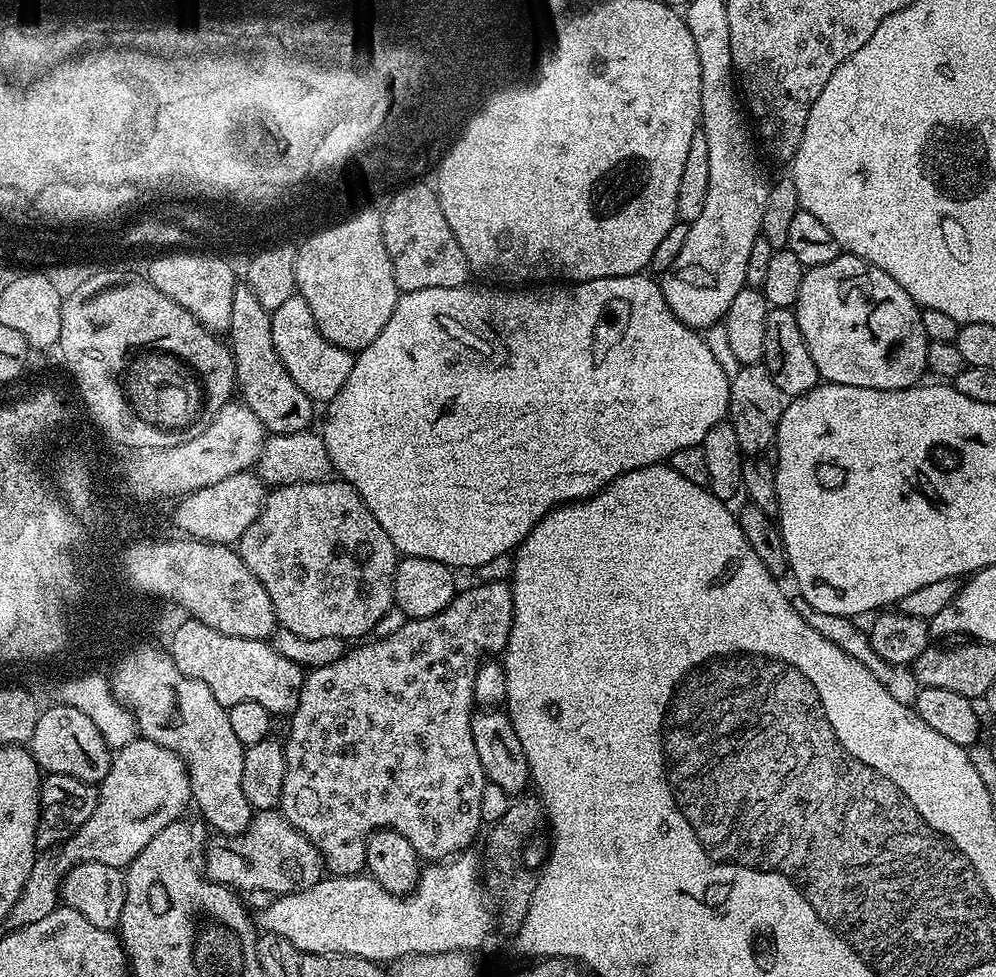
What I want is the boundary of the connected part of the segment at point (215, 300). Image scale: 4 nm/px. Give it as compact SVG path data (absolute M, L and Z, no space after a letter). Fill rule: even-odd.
M176 250L171 254L160 254L157 260L148 264L146 278L155 288L162 290L166 298L174 298L178 306L186 306L211 332L217 334L227 333L230 326L230 314L234 310L234 290L238 286L238 280L232 273L232 268L220 256L199 256L196 250Z

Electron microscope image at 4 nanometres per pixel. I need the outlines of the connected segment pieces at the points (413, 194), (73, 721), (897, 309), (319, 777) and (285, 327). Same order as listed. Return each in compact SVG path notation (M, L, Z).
M425 188L401 189L389 200L382 212L382 232L386 250L394 270L396 287L401 293L431 288L462 288L469 283L470 269L446 214L442 214L440 198Z
M59 702L53 705L53 708L45 707L41 711L38 726L34 726L30 751L36 764L45 773L62 774L87 784L99 785L112 769L113 749L94 726L94 722L82 711Z
M842 254L834 258L834 262L826 262L822 266L807 269L802 278L802 290L798 290L798 302L794 311L798 318L798 326L802 330L802 338L806 338L810 358L814 358L814 366L818 366L821 381L842 386L862 386L870 390L902 390L921 383L923 376L920 375L925 375L926 372L926 350L930 343L926 330L922 326L921 309L910 298L910 294L906 294L906 290L902 290L902 286L898 286L898 282L894 282L890 274L878 270L878 266L857 256Z
M489 580L489 581L487 581L487 582L480 582L480 583L477 583L477 585L478 585L478 586L477 586L477 588L468 588L468 589L466 589L466 590L465 590L465 592L464 592L464 589L463 589L463 590L460 590L460 591L457 591L457 593L456 593L456 597L455 597L455 598L454 598L454 599L452 599L452 601L451 601L451 602L449 602L449 604L448 604L448 605L447 605L447 606L446 606L446 610L442 610L442 611L441 611L441 612L439 612L439 613L438 613L438 614L434 614L434 615L433 615L433 616L431 616L431 617L430 617L430 618L418 618L418 619L417 619L417 620L413 620L413 619L411 619L411 618L408 618L408 619L405 619L405 620L404 620L404 621L403 621L403 622L404 622L404 623L405 623L405 624L404 624L404 625L402 625L402 626L401 626L401 628L396 628L396 629L394 629L394 630L393 630L393 632L392 632L392 633L390 633L390 634L389 634L389 636L384 636L384 637L382 637L382 638L381 638L381 640L372 640L372 639L369 639L369 640L368 640L368 641L367 641L367 642L364 642L364 643L368 643L368 642L369 642L369 644L364 644L364 645L362 645L362 646L361 646L361 648L356 648L356 649L354 649L354 650L353 650L353 652L352 652L352 649L351 649L351 650L350 650L350 651L347 651L347 652L346 652L346 653L345 653L345 655L344 655L344 656L343 656L343 657L342 657L342 658L340 658L340 659L339 659L339 660L338 660L338 662L332 662L332 663L331 663L331 664L330 664L330 666L322 666L322 667L321 667L321 668L314 668L314 669L311 669L311 671L309 671L309 672L308 672L308 673L307 673L307 675L305 675L305 678L304 678L304 685L303 685L303 686L302 686L302 690L301 690L301 691L300 691L300 697L299 697L299 698L298 698L298 706L297 706L297 707L296 707L296 711L295 711L295 712L293 712L293 713L291 713L291 716L290 716L290 719L289 719L289 720L292 720L292 721L290 721L290 722L289 722L289 724L288 724L288 737L286 737L286 738L285 738L285 737L283 737L283 740L282 740L282 743L283 743L283 746L284 746L284 753L285 753L285 754L286 754L286 782L282 782L282 798L281 798L281 799L280 799L280 807L279 807L279 811L281 811L281 812L283 812L283 814L284 814L284 817L285 817L285 818L286 818L286 819L287 819L287 820L288 820L288 821L289 821L289 822L290 822L290 826L294 826L294 827L295 827L295 828L297 828L297 829L298 829L298 831L299 831L299 832L300 832L300 833L301 833L301 834L302 834L302 835L303 835L303 836L305 836L305 837L306 837L306 838L310 838L310 842L314 842L314 846L315 846L315 847L316 847L316 849L317 849L317 850L319 850L319 851L320 851L320 853L322 853L322 854L323 854L323 855L324 855L324 867L325 867L325 869L327 869L327 871L328 871L328 872L329 872L329 873L331 873L331 875L332 875L332 876L355 876L355 875L357 875L357 874L360 874L360 873L363 873L363 872L364 872L364 871L365 871L365 868L366 868L366 865L365 865L365 863L364 863L364 859L365 859L365 858L366 858L366 846L367 846L367 845L368 845L368 837L369 837L369 836L371 836L371 835L372 835L372 833L373 833L373 832L375 832L375 831L376 831L376 829L378 829L378 828L393 828L393 830L395 830L395 831L396 831L396 832L397 832L397 833L398 833L398 834L402 834L402 838L406 838L406 842L410 842L410 846L414 846L414 850L415 850L415 851L416 851L416 852L417 852L417 853L418 853L418 854L419 854L419 856L421 856L421 858L423 858L423 859L424 859L424 860L425 860L425 861L428 861L428 862L443 862L443 861L445 861L445 860L447 860L447 859L449 859L449 858L451 858L451 857L453 857L453 856L455 856L455 855L457 855L457 854L459 854L459 853L461 853L461 852L463 852L463 851L465 851L465 850L468 850L468 849L471 849L471 848L472 848L472 847L473 847L473 845L472 845L472 839L474 839L474 838L475 838L475 836L476 836L476 831L478 831L478 830L480 830L480 831L481 831L481 828L482 828L482 825L481 825L481 822L480 822L480 811L481 811L481 810L482 810L482 790L483 790L483 789L484 789L484 785L485 785L485 783L486 783L486 777L485 777L485 775L484 775L484 767L483 767L483 766L482 766L482 762L478 762L478 750L477 750L477 748L476 748L476 747L475 747L475 746L474 746L474 734L473 734L473 733L472 733L472 714L473 714L473 711L474 711L474 678L475 678L475 677L476 677L476 672L477 672L477 671L478 671L478 669L480 669L480 666L481 666L481 663L482 663L482 661L483 661L483 660L484 660L484 659L485 659L485 657L487 657L487 656L484 656L484 655L486 655L486 654L487 654L487 652L488 652L488 651L492 651L492 652L496 652L496 654L500 654L500 653L503 653L503 650L504 650L504 647L505 647L505 646L506 646L506 642L507 642L507 641L508 641L508 639L509 639L509 638L510 638L510 630L511 630L511 629L512 629L512 619L513 619L513 618L514 618L514 602L513 602L513 601L512 601L512 585L511 585L511 583L509 583L509 581L508 581L508 580Z
M299 294L286 298L286 302L282 302L282 306L278 306L278 310L271 314L274 350L278 350L278 358L282 358L286 374L294 378L298 390L302 390L302 394L306 394L313 402L333 400L338 390L346 386L346 378L350 378L353 353L324 337L322 330L318 330L318 322L314 322L314 314L310 314L310 306L306 306L306 298Z

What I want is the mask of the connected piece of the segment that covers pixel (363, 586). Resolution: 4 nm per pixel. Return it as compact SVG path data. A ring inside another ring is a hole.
M339 478L287 484L281 488L273 487L267 493L264 509L258 514L258 518L254 518L254 522L250 522L248 529L240 535L238 551L246 566L257 576L258 581L266 588L266 593L272 599L279 627L294 630L294 634L302 634L302 638L334 638L338 636L341 640L348 642L351 641L351 636L365 635L364 637L367 637L372 634L367 634L367 632L374 631L379 626L380 619L388 611L393 611L392 587L398 563L398 553L394 542L390 542L390 534L386 534L386 530L382 530L382 526L378 526L378 518L374 518L374 514L370 514L364 499Z

